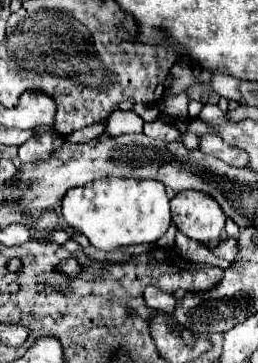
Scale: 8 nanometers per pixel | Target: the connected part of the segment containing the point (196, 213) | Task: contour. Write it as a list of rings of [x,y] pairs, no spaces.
[[[195,189],[179,191],[171,199],[171,215],[181,233],[205,245],[215,245],[221,239],[227,219],[213,197]]]

